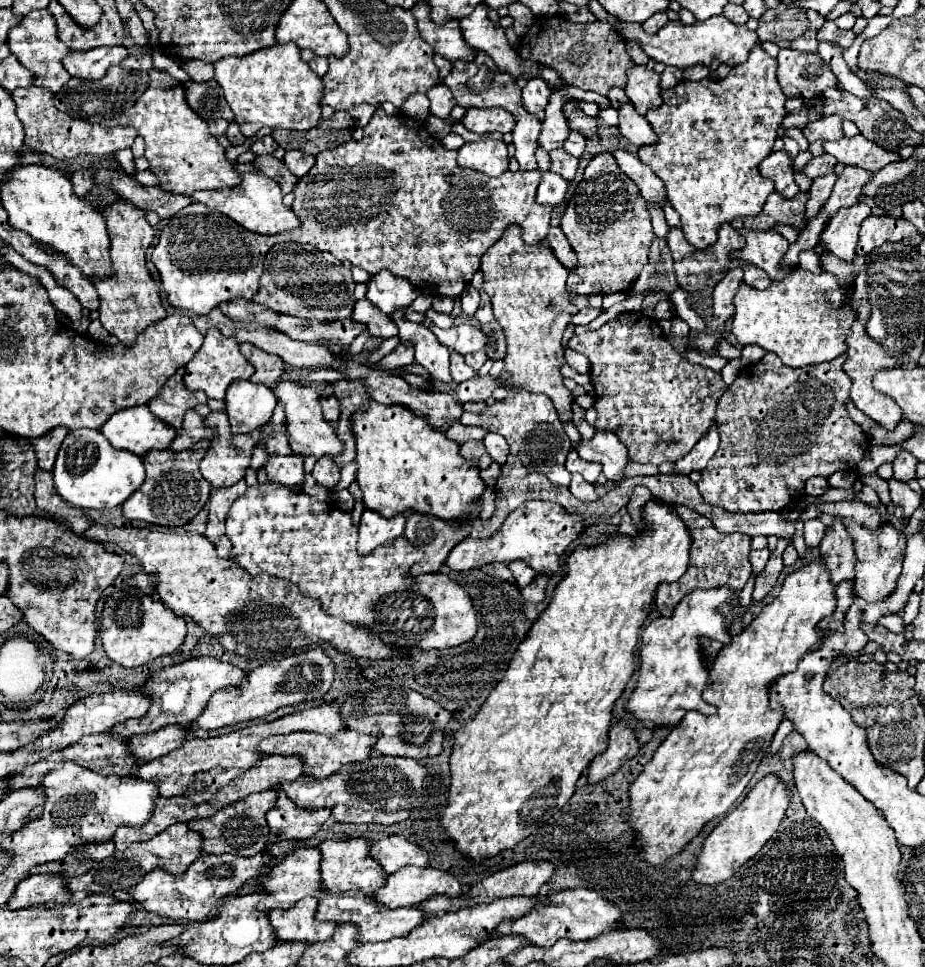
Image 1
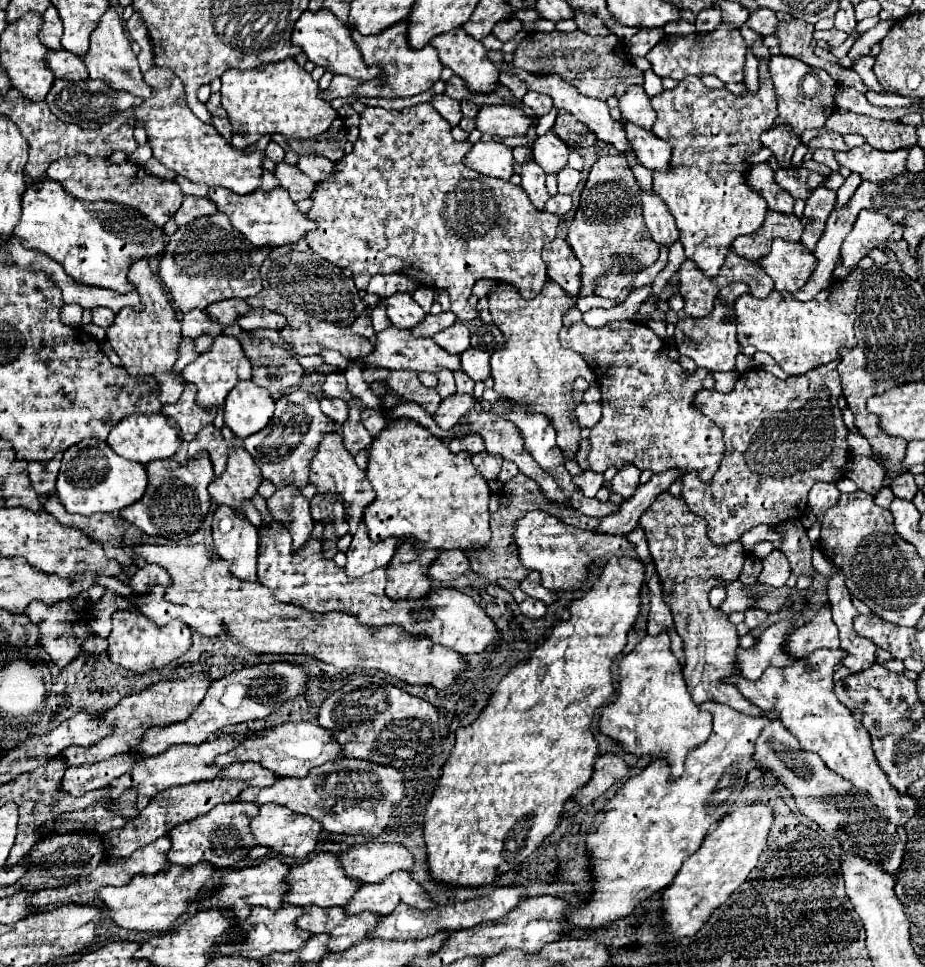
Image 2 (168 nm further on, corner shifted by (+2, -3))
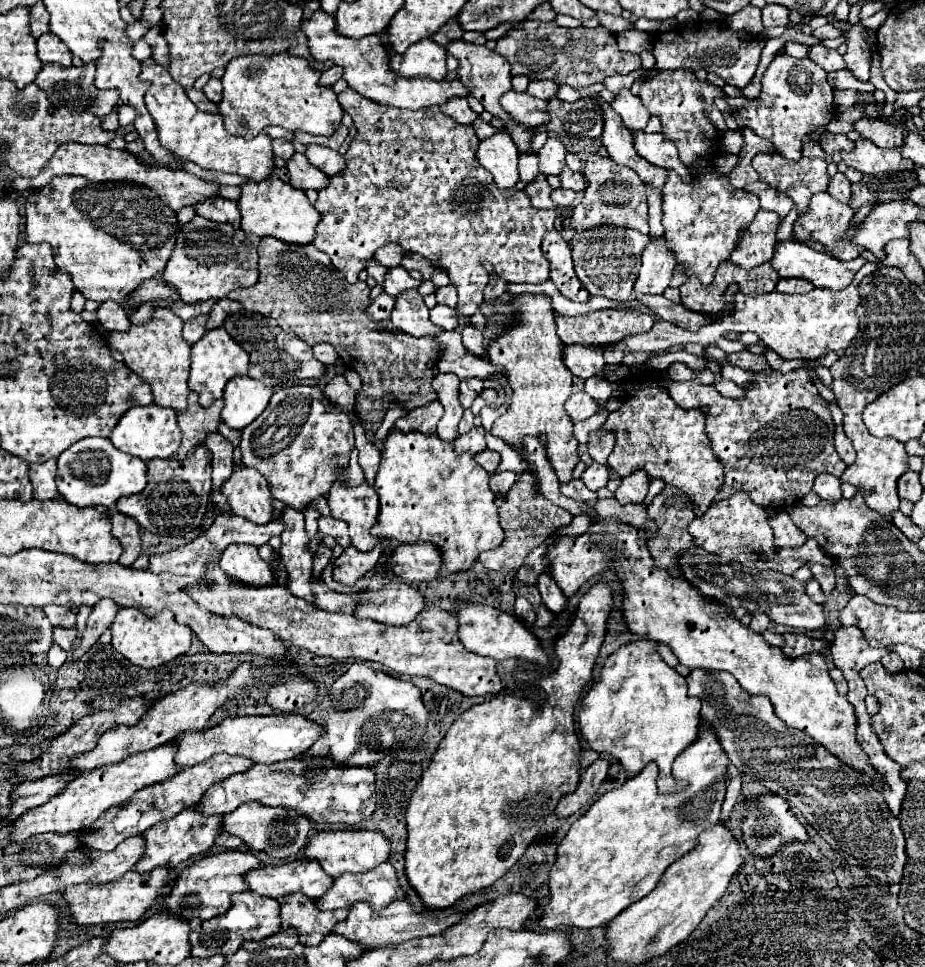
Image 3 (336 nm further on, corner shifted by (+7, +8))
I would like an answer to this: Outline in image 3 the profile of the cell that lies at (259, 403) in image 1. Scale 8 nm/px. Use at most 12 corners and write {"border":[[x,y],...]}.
{"border":[[236,376],[222,420],[244,430],[266,410],[272,388]]}

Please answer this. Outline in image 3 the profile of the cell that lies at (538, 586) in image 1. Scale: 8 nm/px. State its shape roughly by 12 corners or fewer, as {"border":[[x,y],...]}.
{"border":[[516,596],[514,614],[534,624],[536,614],[526,598]]}

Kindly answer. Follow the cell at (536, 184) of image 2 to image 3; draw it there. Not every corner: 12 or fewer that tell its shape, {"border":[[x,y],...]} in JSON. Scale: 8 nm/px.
{"border":[[544,174],[524,192],[534,208],[556,208]]}

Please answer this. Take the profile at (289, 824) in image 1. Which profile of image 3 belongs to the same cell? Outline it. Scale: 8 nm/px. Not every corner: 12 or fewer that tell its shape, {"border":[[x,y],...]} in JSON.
{"border":[[246,802],[222,828],[250,850],[296,858],[312,822],[288,808]]}

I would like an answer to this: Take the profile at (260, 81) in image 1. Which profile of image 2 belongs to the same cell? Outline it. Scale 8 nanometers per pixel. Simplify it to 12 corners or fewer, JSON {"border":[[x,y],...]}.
{"border":[[293,57],[221,75],[231,145],[325,133],[337,111]]}

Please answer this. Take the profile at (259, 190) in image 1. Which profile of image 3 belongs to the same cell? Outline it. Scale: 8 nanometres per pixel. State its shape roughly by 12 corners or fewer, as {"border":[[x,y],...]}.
{"border":[[276,176],[242,186],[242,230],[308,246],[320,222]]}

